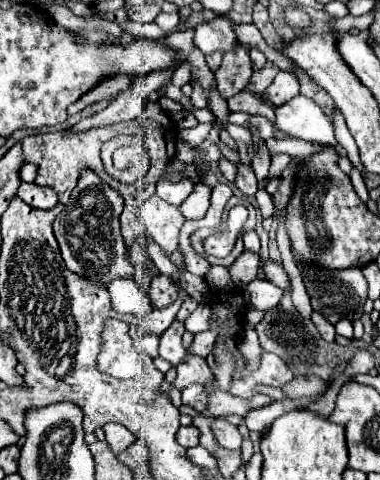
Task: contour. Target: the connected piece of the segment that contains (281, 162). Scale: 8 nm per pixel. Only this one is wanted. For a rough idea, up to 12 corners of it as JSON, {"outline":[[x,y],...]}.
{"outline":[[273,154],[269,176],[279,176],[291,162],[289,154]]}

